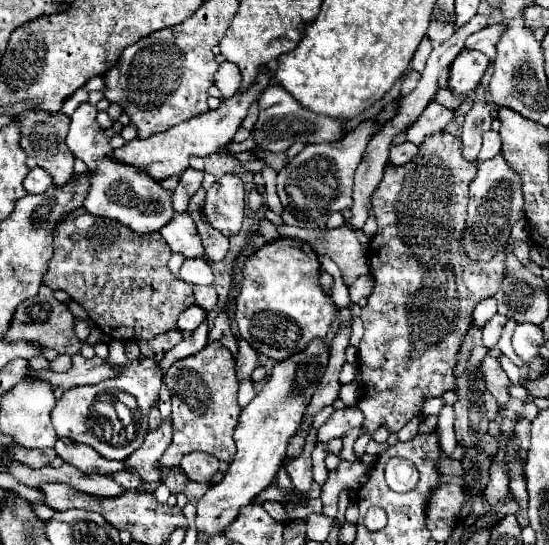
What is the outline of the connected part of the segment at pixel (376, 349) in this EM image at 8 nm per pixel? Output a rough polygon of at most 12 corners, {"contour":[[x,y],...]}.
{"contour":[[449,133],[387,167],[361,309],[363,429],[455,389],[505,273],[463,253],[477,163]]}

